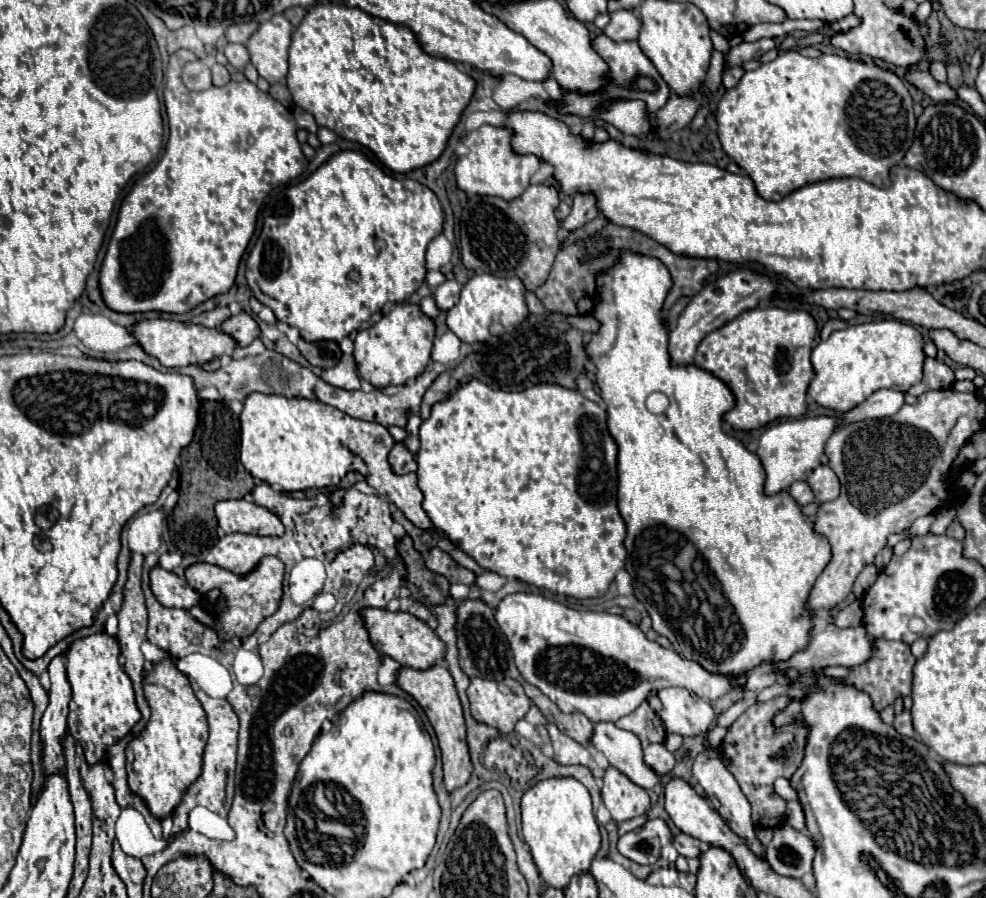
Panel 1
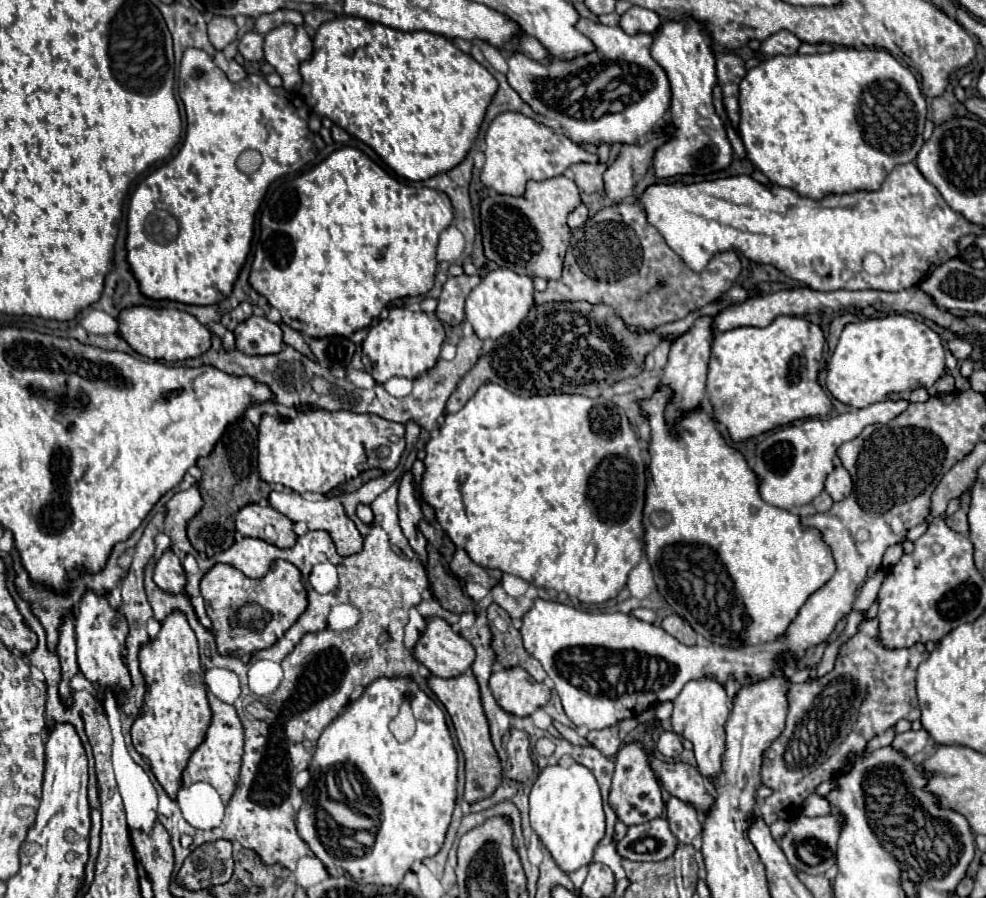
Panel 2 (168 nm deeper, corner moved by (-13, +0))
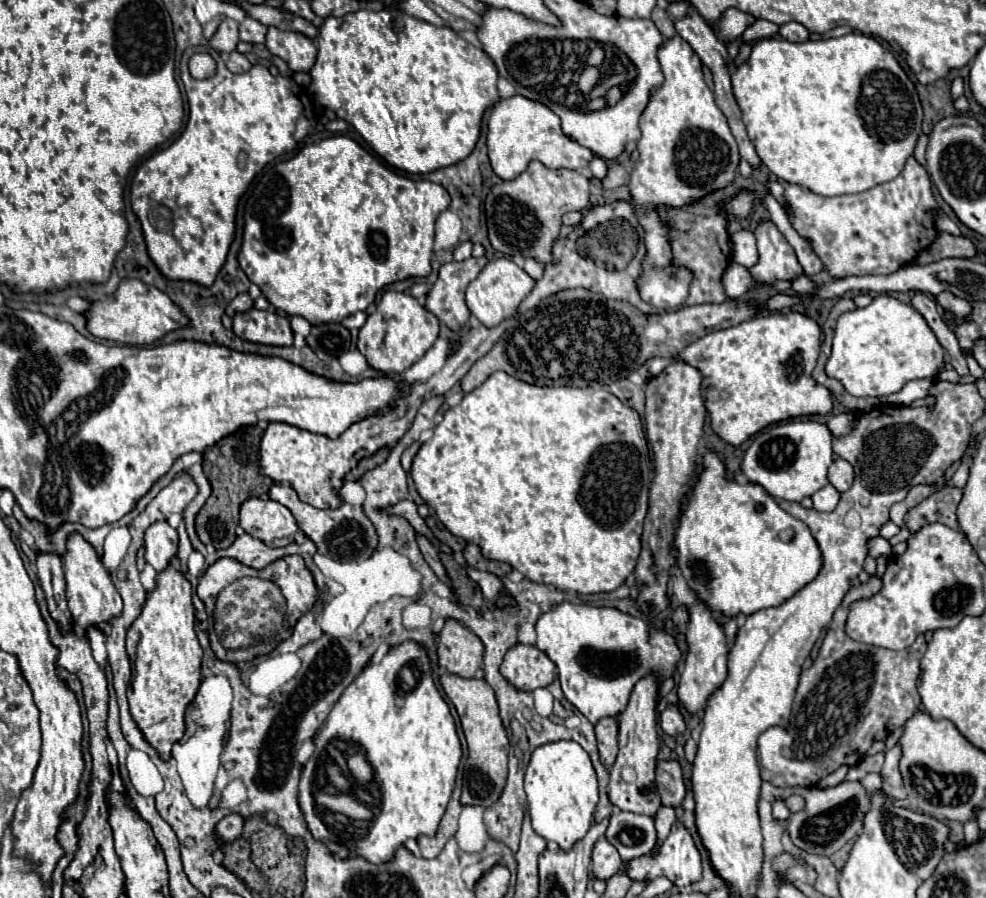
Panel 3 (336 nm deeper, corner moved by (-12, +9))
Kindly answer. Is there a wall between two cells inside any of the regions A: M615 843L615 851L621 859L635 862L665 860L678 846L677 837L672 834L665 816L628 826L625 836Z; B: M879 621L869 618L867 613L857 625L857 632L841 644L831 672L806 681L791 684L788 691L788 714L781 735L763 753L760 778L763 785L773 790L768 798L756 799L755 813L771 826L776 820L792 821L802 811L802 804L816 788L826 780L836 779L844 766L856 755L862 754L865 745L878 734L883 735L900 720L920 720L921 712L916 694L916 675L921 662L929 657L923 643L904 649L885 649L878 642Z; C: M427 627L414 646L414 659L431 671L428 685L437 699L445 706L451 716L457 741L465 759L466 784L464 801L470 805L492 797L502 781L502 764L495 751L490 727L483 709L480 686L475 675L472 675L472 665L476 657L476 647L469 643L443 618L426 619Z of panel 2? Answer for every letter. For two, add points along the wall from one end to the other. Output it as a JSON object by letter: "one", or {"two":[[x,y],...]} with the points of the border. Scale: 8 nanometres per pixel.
{"A":"one","B":"one","C":{"two":[[470,670],[460,673],[455,677],[445,678],[432,675]]}}

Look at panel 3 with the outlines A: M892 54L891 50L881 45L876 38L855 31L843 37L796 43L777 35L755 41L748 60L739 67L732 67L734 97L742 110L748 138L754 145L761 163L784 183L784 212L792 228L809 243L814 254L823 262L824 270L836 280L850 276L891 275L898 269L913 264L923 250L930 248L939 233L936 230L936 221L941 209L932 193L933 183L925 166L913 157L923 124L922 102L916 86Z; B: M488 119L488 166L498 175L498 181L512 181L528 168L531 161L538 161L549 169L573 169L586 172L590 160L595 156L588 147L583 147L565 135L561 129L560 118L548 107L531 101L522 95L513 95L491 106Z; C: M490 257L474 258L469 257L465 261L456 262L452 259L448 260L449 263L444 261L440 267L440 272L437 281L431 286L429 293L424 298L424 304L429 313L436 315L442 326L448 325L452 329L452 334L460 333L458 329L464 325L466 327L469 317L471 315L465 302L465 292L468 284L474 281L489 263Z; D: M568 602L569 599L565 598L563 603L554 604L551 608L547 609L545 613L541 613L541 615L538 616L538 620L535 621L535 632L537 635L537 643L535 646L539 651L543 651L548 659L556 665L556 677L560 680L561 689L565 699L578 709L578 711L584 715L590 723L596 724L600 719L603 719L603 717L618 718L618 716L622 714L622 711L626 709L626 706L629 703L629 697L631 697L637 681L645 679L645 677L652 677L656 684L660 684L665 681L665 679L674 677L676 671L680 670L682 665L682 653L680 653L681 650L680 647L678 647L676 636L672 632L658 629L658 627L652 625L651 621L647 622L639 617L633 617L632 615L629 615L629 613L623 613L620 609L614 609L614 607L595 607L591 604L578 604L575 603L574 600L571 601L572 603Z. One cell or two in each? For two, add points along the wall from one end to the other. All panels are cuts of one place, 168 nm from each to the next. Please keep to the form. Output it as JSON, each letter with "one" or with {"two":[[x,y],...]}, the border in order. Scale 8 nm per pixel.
{"A":{"two":[[912,156],[905,161],[894,178],[861,192],[824,196],[795,183],[784,184]]},"B":"one","C":"one","D":"one"}

